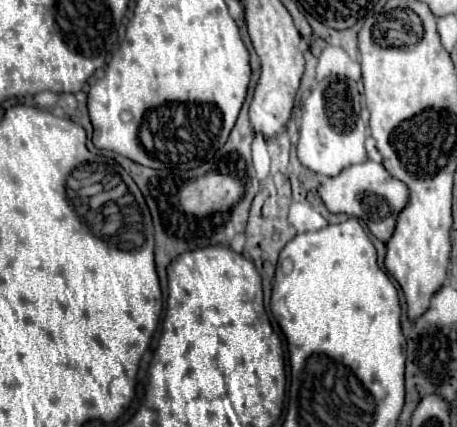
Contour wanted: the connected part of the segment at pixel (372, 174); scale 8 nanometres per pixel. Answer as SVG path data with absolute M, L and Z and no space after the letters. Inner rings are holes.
M366 161L366 163L344 169L340 175L336 175L336 177L328 179L328 183L320 185L320 197L322 197L324 205L328 207L328 211L332 211L332 213L346 213L348 217L356 217L362 221L366 217L366 225L368 225L370 233L376 239L380 239L382 243L388 243L390 235L394 233L398 215L410 199L410 193L402 181L394 179L382 167L382 163Z

